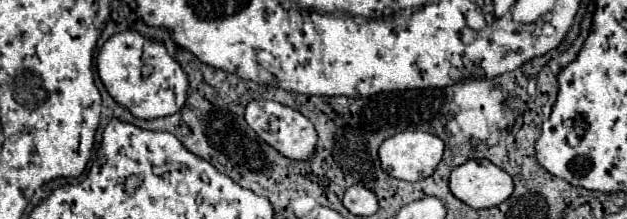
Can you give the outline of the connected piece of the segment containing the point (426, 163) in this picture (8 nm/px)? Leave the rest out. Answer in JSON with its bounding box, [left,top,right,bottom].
[379,131,443,181]

